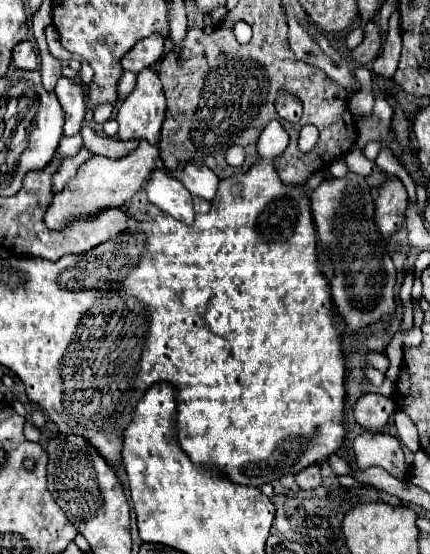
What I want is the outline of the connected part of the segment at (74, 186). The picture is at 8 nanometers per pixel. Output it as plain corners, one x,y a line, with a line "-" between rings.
144,139
138,141
138,147
134,151
130,151
128,155
124,155
120,159
94,155
90,161
80,165
76,177
70,179
66,183
66,187
54,195
54,199
46,211
46,225
50,229
60,229
72,217
90,215
90,213
96,213
98,209
126,203
126,199
130,199
138,189
142,189
146,177
156,167
158,155
160,155
158,145
150,145

